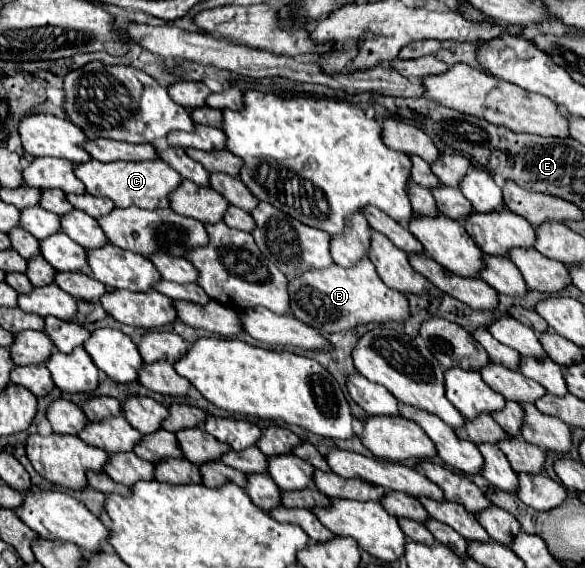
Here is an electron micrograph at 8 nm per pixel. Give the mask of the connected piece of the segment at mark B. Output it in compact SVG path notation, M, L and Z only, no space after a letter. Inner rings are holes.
M360 259L354 267L326 267L322 271L304 271L302 275L288 279L290 313L316 331L336 333L354 329L360 323L370 321L406 321L410 317L404 293L390 289L378 279L370 259Z

